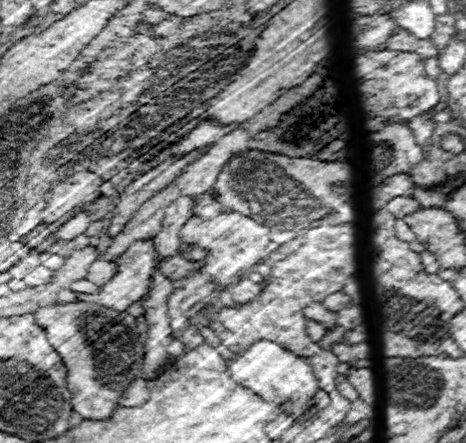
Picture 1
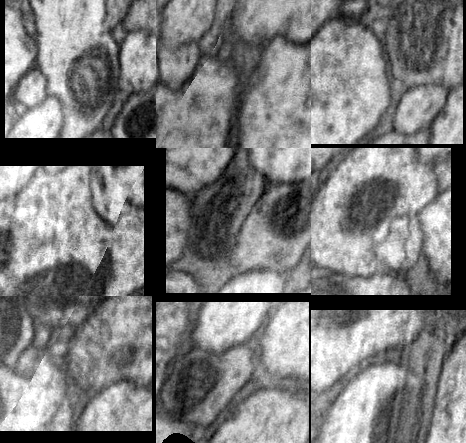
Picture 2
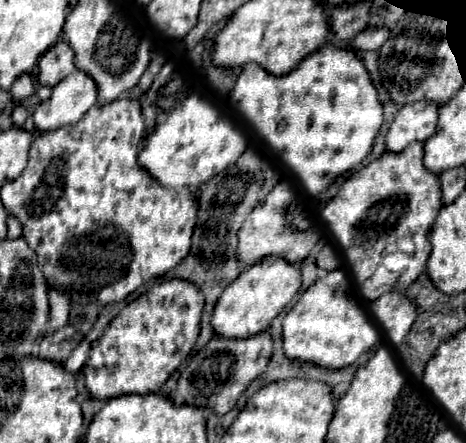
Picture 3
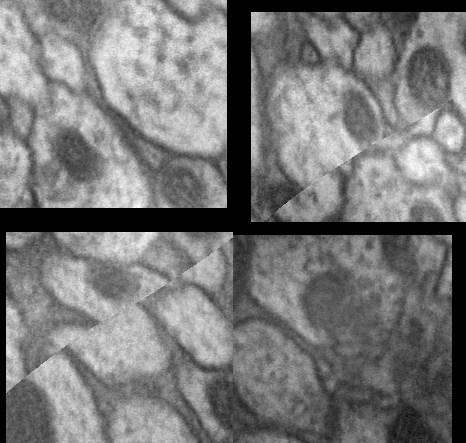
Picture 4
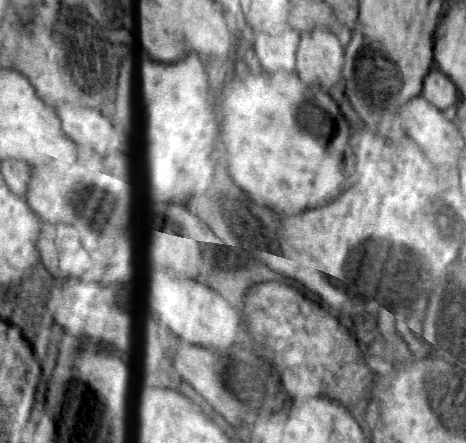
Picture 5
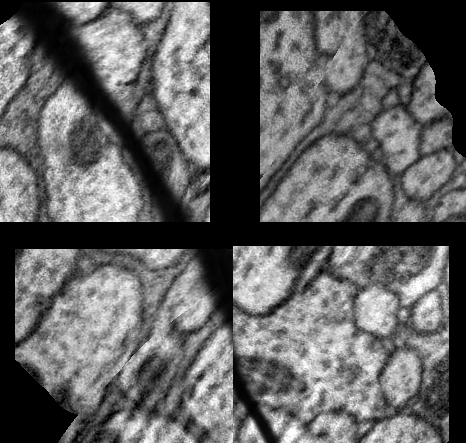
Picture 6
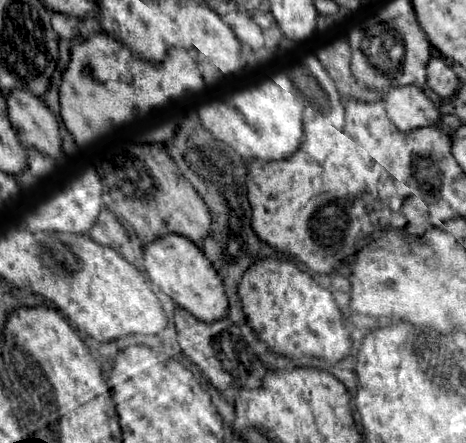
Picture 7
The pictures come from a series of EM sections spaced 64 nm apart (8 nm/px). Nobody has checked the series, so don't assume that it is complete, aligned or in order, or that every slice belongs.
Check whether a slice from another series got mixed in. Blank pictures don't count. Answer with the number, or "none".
1

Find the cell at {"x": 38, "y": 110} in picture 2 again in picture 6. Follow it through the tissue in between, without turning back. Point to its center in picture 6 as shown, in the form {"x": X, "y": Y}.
{"x": 375, "y": 305}

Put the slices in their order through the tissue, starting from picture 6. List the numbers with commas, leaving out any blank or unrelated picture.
6, 7, 4, 3, 5, 2

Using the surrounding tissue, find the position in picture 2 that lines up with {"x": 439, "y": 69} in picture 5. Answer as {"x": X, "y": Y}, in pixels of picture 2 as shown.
{"x": 32, "y": 67}

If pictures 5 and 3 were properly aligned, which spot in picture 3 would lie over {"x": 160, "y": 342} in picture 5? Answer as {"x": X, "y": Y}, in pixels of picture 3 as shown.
{"x": 278, "y": 335}

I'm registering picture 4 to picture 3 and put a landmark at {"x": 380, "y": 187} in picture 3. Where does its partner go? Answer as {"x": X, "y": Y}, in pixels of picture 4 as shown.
{"x": 90, "y": 133}

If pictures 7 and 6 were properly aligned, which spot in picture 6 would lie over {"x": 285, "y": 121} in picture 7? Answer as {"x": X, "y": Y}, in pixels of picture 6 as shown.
{"x": 269, "y": 295}

